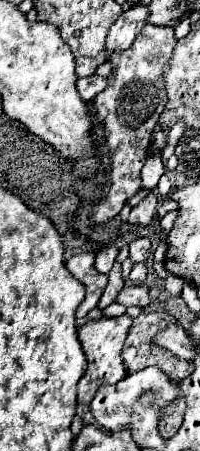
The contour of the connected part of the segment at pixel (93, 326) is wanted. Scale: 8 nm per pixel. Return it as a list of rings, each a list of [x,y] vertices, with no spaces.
[[[123,314],[119,318],[89,320],[89,322],[85,322],[77,328],[79,342],[81,342],[85,358],[87,358],[87,370],[81,376],[79,386],[77,386],[77,390],[79,390],[77,400],[81,404],[91,404],[91,400],[93,400],[95,392],[99,390],[99,386],[117,384],[121,378],[127,376],[127,370],[125,370],[123,358],[121,358],[121,348],[123,348],[123,342],[125,342],[127,334],[129,334],[129,328],[131,328],[131,318],[127,314]]]

